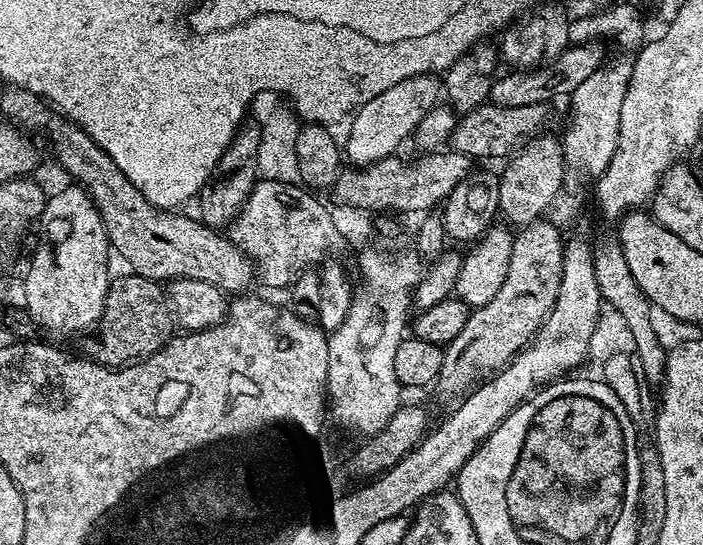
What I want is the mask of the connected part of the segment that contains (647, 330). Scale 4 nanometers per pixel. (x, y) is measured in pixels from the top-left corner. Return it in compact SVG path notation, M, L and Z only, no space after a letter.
M617 239L606 241L599 247L596 246L593 251L593 260L595 262L595 281L598 282L598 288L601 299L614 305L619 313L625 317L637 350L635 359L638 361L639 371L642 373L643 379L649 385L659 385L664 378L664 367L668 361L668 352L663 348L661 337L657 336L653 322L654 312L651 301L644 296L644 291L638 286L638 282L634 279L634 274L630 271L630 266L626 263L624 251L622 251L620 243Z

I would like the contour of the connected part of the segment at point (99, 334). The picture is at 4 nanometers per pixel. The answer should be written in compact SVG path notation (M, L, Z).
M130 272L128 276L116 277L109 283L106 302L103 306L103 313L100 315L99 322L94 329L94 333L89 335L84 348L85 355L98 364L106 365L113 370L121 367L127 367L133 363L139 363L141 360L161 349L172 339L176 323L171 310L171 305L167 295L161 290L163 288L157 281L140 277Z

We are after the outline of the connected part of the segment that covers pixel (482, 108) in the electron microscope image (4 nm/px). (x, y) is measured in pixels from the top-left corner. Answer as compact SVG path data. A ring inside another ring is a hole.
M491 102L481 104L469 113L461 115L451 136L451 151L471 156L473 161L496 160L515 153L525 140L532 139L541 131L548 120L548 108L543 104L528 106L510 106L503 108ZM508 152L508 153L507 153Z

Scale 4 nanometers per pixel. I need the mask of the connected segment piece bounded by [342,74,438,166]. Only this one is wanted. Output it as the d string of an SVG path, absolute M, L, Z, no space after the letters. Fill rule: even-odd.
M435 75L411 76L395 86L390 86L390 90L382 90L378 98L370 98L370 102L363 104L347 125L348 141L343 141L342 144L342 152L347 163L349 160L352 163L349 165L367 166L397 155L401 151L400 143L412 136L422 118L438 104L436 86L438 90Z

